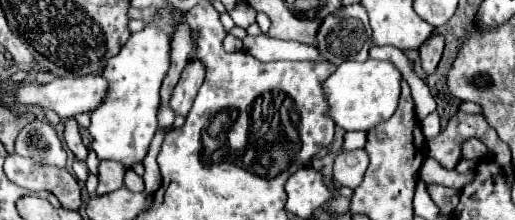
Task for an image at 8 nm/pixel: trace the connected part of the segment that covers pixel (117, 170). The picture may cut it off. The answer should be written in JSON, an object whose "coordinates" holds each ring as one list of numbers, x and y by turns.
{"coordinates":[[101,160,99,164,99,188,97,194,109,194,115,192,123,186,123,176,127,168,121,162,111,162,111,160]]}

